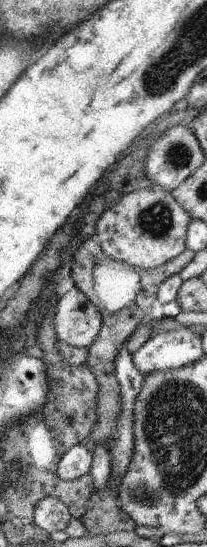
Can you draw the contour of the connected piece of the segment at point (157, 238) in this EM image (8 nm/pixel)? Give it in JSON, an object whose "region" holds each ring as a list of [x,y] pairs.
{"region":[[[166,189],[135,190],[108,204],[95,226],[95,238],[105,256],[140,270],[161,267],[187,249],[190,213]]]}

